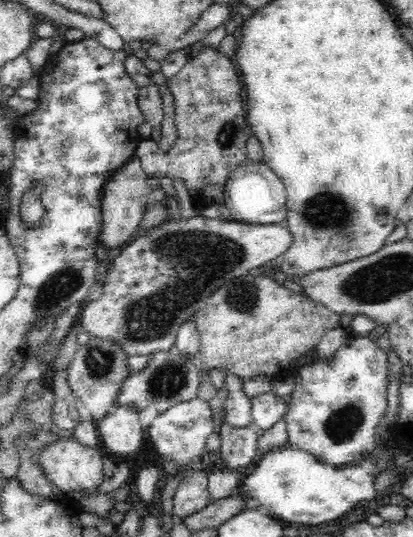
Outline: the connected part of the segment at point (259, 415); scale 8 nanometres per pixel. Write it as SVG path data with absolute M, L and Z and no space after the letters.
M272 391L255 396L250 402L253 420L251 427L262 428L264 431L284 418L289 404L288 397L278 397Z

